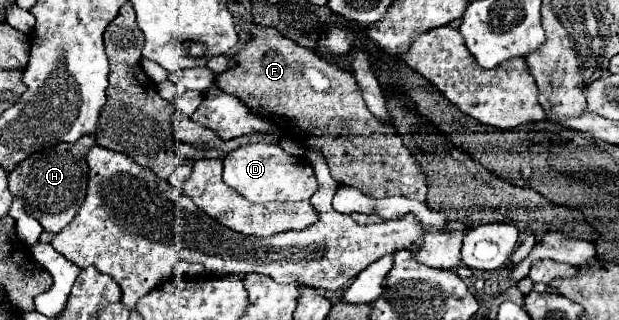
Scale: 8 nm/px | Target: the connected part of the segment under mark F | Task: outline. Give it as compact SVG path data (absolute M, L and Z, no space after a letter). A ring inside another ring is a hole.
M243 21L241 27L251 33L251 41L233 57L233 67L217 77L219 89L245 101L249 109L275 123L285 137L299 141L305 149L319 151L329 165L331 177L339 185L355 187L375 199L403 195L425 201L427 177L423 169L415 163L407 147L401 147L401 143L387 145L387 141L381 143L378 139L376 135L393 135L395 129L379 121L367 109L353 73L299 47L277 29L259 27L249 21ZM295 63L299 69L295 69ZM303 67L315 67L317 73L325 75L329 79L329 89L313 89L313 81L303 73Z

